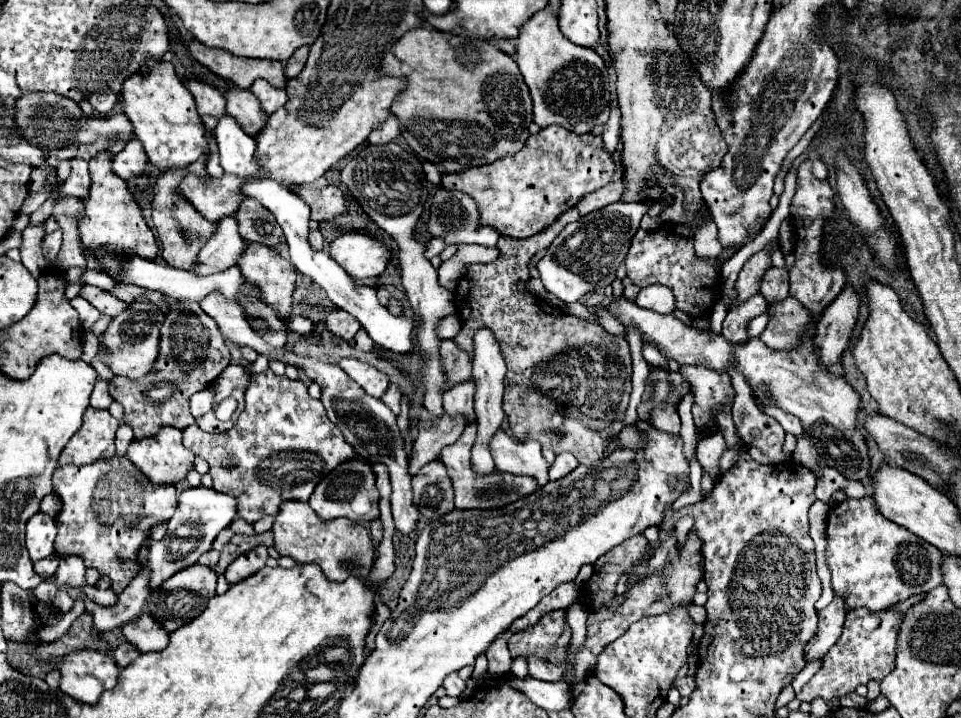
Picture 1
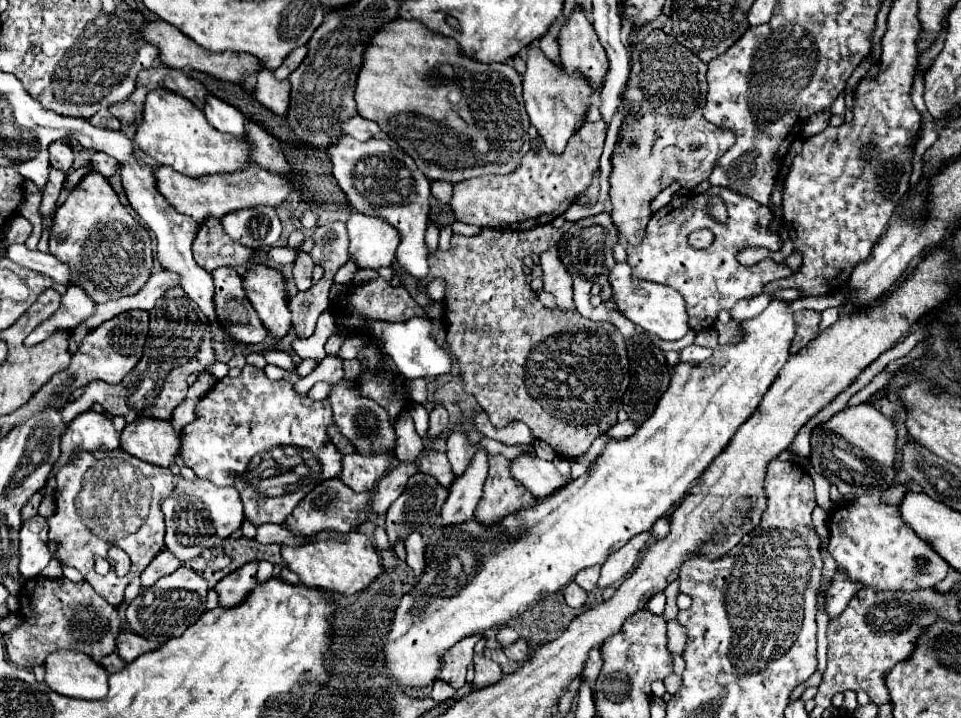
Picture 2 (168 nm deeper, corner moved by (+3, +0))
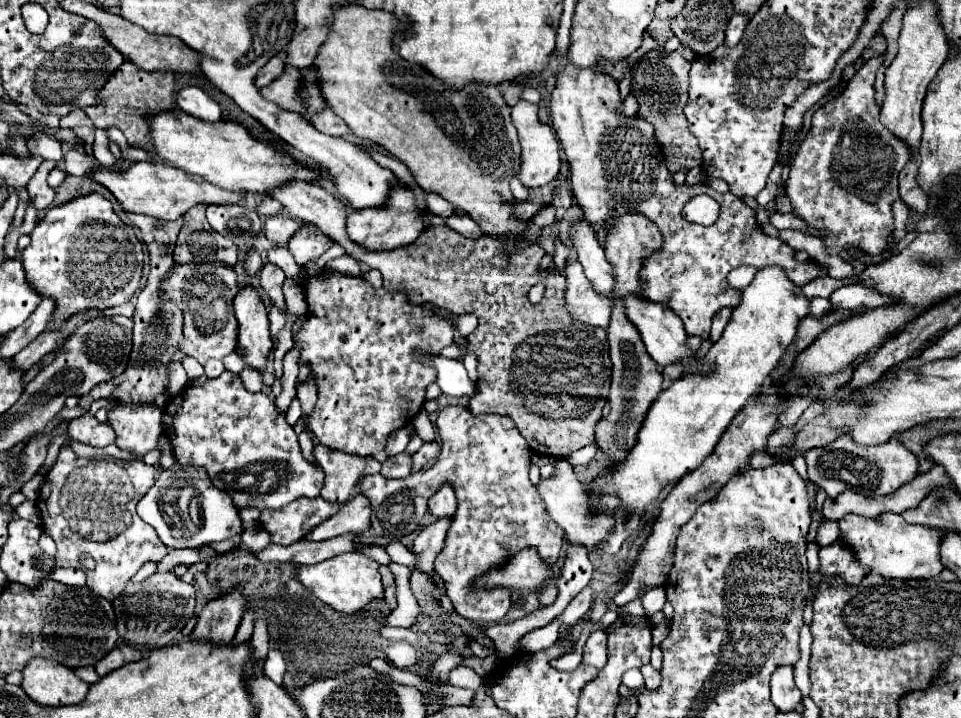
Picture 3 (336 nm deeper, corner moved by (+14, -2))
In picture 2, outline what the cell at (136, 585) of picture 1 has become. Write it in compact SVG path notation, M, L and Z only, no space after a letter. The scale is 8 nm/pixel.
M167 549L161 551L153 561L151 565L141 573L141 581L143 581L143 589L151 587L151 583L155 583L157 579L165 577L165 575L171 575L173 571L177 571L177 567L183 565L175 559L175 555L171 555Z

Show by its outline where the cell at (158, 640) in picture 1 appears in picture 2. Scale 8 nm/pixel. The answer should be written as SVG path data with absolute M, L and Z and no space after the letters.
M121 633L117 637L117 655L125 661L125 663L131 663L135 661L139 655L143 653L149 653L149 651L155 651L159 647L159 643L155 641L149 641L149 639L141 639L139 635L135 633Z

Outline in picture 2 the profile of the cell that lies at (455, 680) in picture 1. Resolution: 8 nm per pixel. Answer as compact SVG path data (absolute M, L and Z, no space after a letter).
M471 635L459 641L455 647L451 647L447 655L443 655L443 671L441 671L443 681L453 683L457 689L465 685L465 671L467 665L473 661L473 647L481 637L483 635Z

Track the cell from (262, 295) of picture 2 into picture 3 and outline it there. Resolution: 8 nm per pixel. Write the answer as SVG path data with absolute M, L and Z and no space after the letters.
M246 285L234 297L234 313L240 325L238 349L246 357L248 367L262 371L274 347L268 331L268 311L252 285Z

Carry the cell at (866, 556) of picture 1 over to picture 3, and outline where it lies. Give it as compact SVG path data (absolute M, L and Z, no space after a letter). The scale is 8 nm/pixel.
M848 513L838 521L840 543L844 543L858 563L868 571L880 573L886 579L928 579L936 577L944 565L940 565L940 531L926 525L910 525L898 513L882 513L878 517L860 517Z

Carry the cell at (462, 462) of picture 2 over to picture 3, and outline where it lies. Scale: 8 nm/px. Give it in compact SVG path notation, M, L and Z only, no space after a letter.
M442 483L442 487L428 501L430 511L436 517L452 517L456 511L456 495L450 483Z

